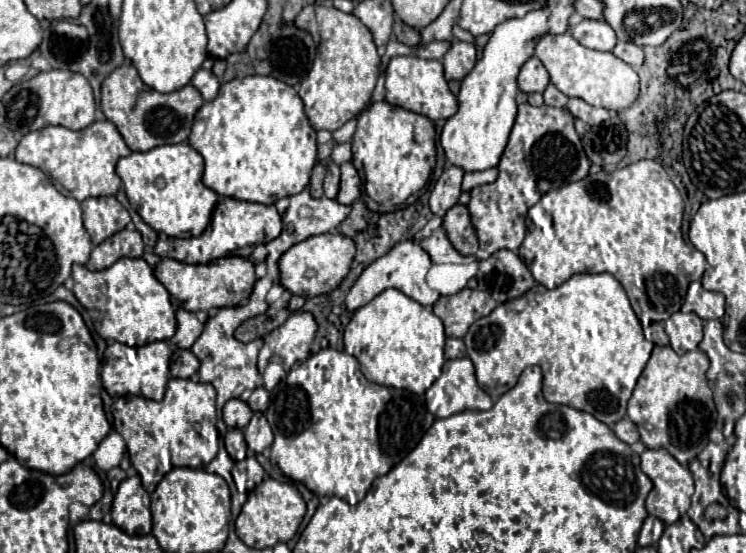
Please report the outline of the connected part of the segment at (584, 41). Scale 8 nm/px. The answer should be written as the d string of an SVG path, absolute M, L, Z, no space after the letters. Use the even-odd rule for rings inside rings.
M583 19L577 27L573 27L571 35L581 45L597 51L613 51L617 43L615 31L603 19Z

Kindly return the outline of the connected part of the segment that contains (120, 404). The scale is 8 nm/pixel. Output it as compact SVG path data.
M171 379L167 383L163 401L151 401L137 395L125 395L113 403L111 413L113 413L113 427L125 439L129 461L139 473L147 493L155 491L157 483L169 473L171 467L199 469L199 467L205 467L218 453L219 435L215 427L217 422L216 391L211 383L195 383L191 379Z

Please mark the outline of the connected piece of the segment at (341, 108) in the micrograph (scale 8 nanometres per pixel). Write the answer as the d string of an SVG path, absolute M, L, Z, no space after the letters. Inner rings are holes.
M305 5L295 17L295 27L309 31L317 43L313 67L299 87L305 115L315 131L335 131L371 105L379 77L379 53L371 31L355 15L327 5Z

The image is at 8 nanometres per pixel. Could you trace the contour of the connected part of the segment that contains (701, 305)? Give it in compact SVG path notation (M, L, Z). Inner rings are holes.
M700 281L692 282L688 287L681 311L697 313L705 321L721 319L725 313L725 295L715 291L705 291Z

